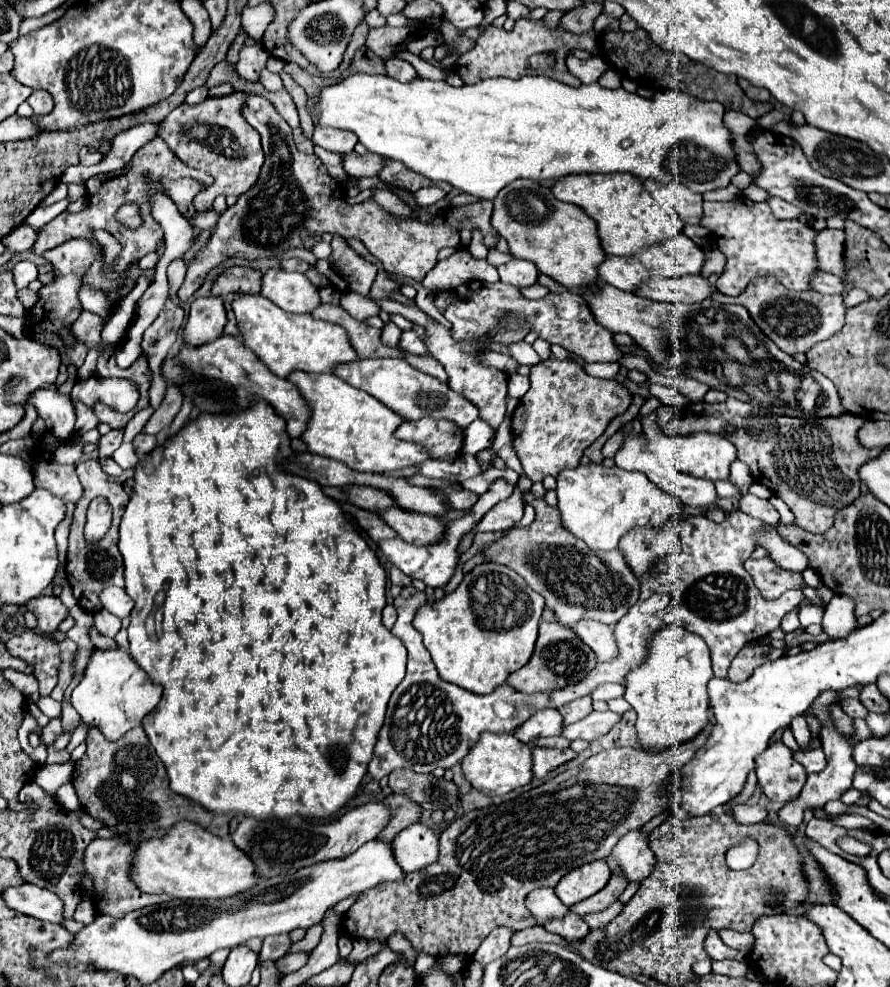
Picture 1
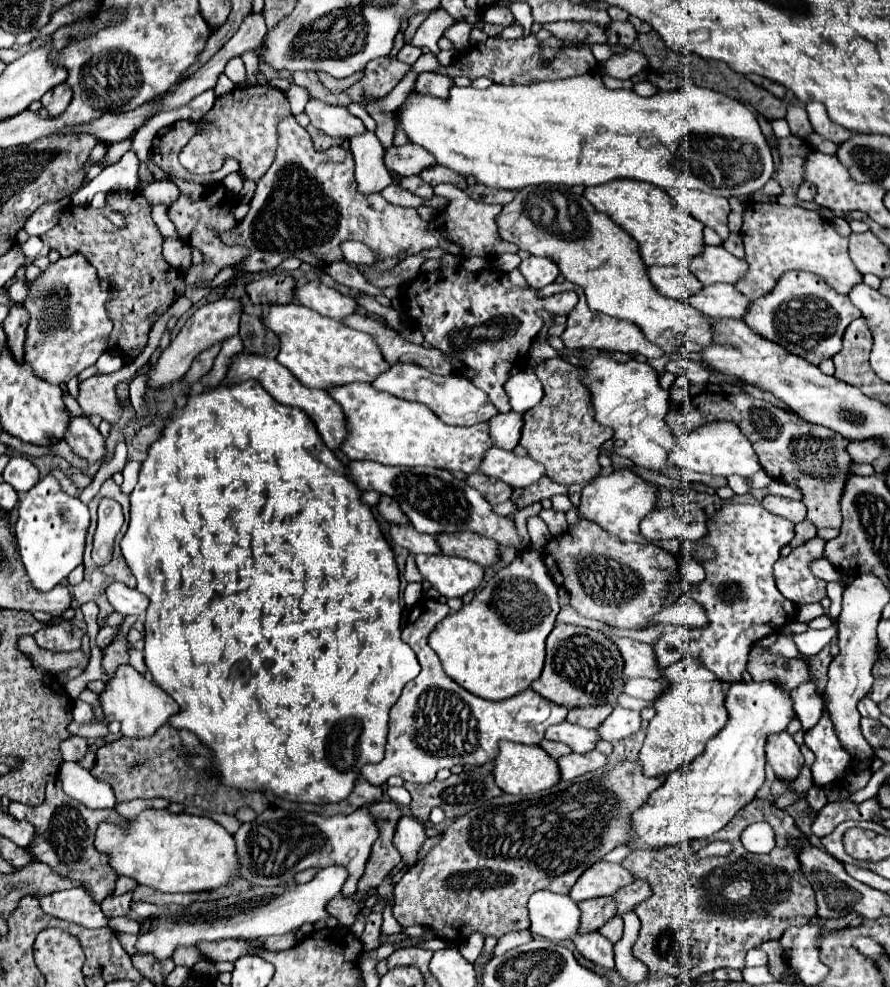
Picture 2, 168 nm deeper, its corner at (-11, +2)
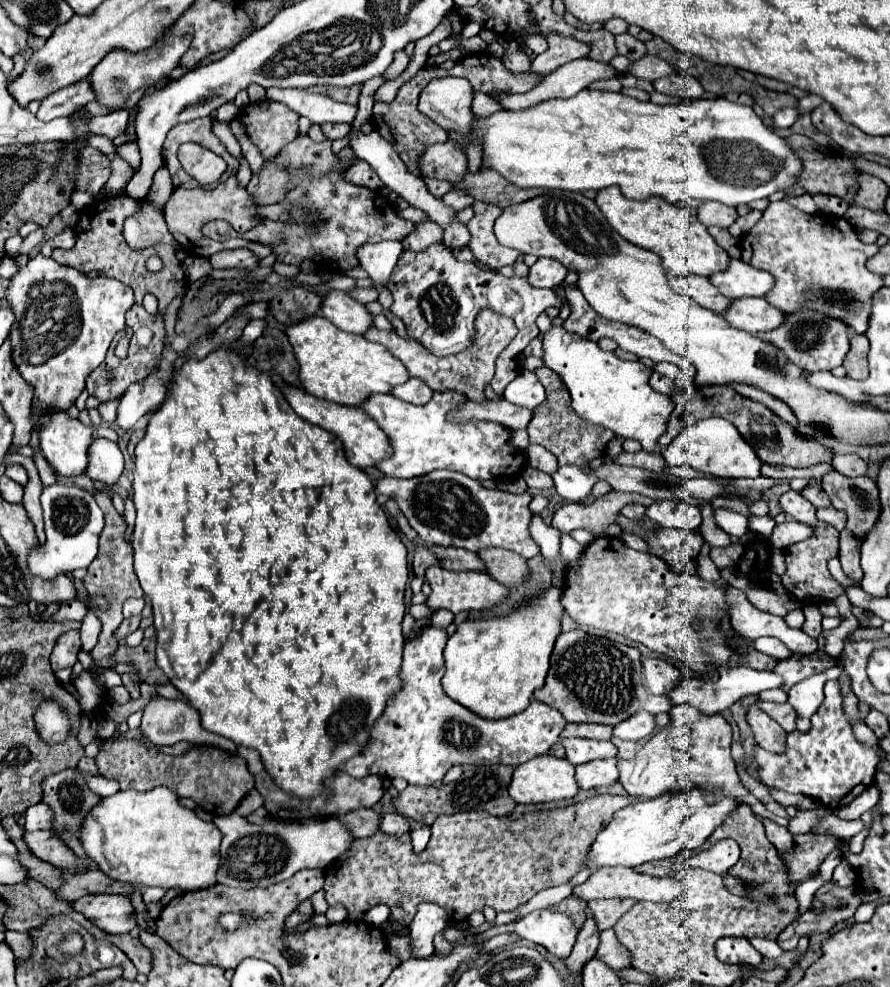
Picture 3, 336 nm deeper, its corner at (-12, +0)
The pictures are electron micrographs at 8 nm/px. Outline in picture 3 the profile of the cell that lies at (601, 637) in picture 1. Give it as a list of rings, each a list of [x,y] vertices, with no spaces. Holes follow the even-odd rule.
[[[642,657],[642,677],[650,693],[664,695],[664,691],[668,691],[668,687],[672,687],[672,683],[680,679],[680,671],[666,659]]]

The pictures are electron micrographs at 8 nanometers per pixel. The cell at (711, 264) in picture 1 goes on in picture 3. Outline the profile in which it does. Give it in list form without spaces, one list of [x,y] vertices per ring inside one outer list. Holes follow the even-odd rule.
[[[702,201],[698,207],[698,221],[704,223],[706,227],[716,225],[728,229],[736,221],[738,213],[734,207],[718,203],[718,201]]]

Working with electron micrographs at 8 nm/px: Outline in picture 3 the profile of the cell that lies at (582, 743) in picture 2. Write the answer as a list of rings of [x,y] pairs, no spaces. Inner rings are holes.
[[[568,737],[560,739],[560,743],[566,749],[566,759],[572,765],[588,763],[594,759],[608,759],[616,757],[618,749],[612,745],[612,741],[592,741],[592,739],[582,739],[582,737]]]

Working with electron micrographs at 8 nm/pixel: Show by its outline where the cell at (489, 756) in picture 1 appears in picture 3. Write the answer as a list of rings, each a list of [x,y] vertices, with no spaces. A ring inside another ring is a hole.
[[[548,753],[538,755],[514,769],[512,781],[508,785],[508,793],[516,803],[546,803],[546,801],[570,799],[578,793],[578,787],[574,781],[574,767],[566,759],[558,759]]]

